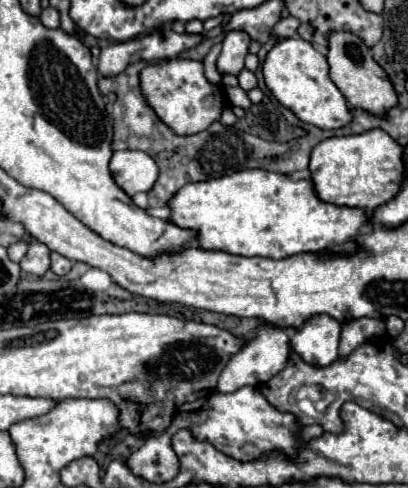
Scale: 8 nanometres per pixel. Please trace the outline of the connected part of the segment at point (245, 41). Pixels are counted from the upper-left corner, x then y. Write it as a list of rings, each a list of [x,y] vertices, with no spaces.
[[[231,30],[223,38],[223,48],[217,58],[217,68],[221,74],[239,74],[243,70],[243,62],[249,48],[249,34],[241,30]]]

